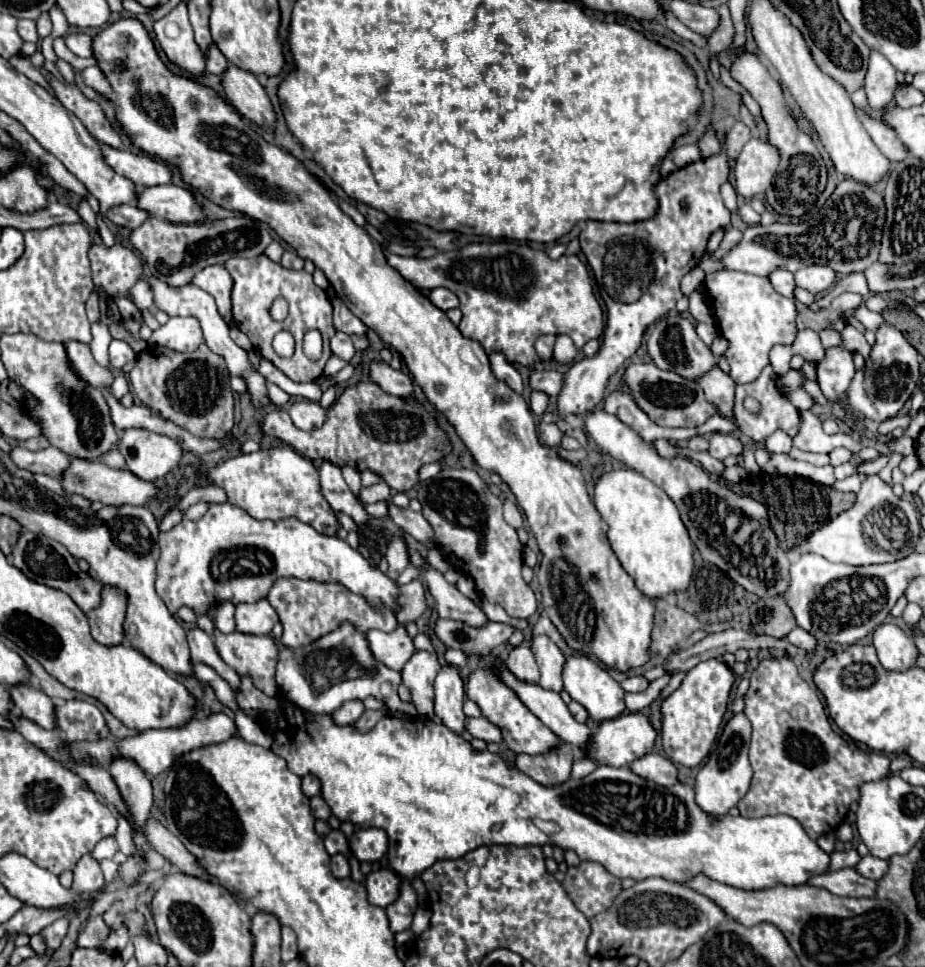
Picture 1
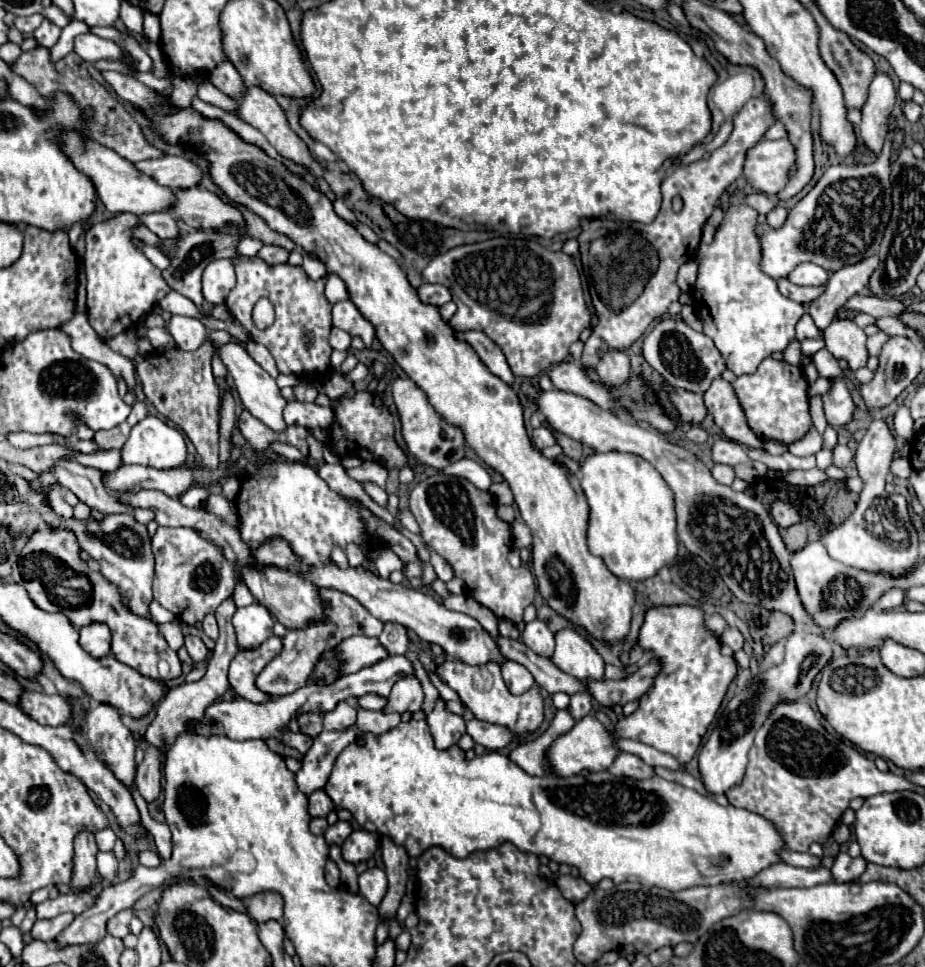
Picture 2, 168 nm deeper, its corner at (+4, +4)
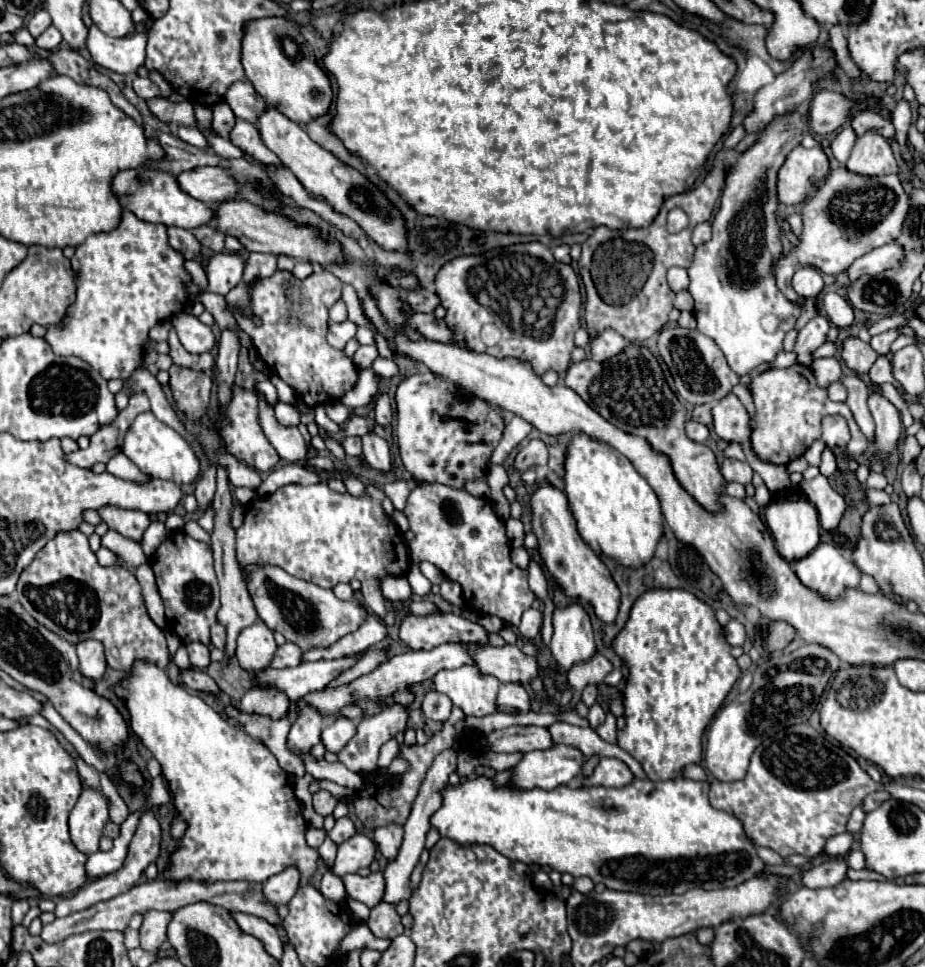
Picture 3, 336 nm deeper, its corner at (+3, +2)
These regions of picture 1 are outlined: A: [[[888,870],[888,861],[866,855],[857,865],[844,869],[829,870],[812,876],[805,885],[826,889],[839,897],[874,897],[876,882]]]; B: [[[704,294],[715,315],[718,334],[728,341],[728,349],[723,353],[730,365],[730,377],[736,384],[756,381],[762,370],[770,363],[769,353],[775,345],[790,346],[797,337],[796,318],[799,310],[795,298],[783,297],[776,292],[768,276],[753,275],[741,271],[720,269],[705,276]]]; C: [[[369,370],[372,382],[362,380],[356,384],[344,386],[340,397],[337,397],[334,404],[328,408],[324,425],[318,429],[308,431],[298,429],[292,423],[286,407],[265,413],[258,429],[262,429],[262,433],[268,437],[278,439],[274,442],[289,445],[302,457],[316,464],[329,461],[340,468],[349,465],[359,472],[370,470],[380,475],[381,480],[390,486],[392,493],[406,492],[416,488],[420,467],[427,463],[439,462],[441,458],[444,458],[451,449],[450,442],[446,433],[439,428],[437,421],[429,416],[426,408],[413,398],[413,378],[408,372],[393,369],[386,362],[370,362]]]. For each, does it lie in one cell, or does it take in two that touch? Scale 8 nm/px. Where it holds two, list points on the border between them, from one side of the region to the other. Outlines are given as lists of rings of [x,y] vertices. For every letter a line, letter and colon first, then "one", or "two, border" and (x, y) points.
A: two, border (852, 868), (863, 876), (877, 881)
B: one
C: two, border (372, 382), (376, 382), (386, 392), (396, 396), (412, 398)

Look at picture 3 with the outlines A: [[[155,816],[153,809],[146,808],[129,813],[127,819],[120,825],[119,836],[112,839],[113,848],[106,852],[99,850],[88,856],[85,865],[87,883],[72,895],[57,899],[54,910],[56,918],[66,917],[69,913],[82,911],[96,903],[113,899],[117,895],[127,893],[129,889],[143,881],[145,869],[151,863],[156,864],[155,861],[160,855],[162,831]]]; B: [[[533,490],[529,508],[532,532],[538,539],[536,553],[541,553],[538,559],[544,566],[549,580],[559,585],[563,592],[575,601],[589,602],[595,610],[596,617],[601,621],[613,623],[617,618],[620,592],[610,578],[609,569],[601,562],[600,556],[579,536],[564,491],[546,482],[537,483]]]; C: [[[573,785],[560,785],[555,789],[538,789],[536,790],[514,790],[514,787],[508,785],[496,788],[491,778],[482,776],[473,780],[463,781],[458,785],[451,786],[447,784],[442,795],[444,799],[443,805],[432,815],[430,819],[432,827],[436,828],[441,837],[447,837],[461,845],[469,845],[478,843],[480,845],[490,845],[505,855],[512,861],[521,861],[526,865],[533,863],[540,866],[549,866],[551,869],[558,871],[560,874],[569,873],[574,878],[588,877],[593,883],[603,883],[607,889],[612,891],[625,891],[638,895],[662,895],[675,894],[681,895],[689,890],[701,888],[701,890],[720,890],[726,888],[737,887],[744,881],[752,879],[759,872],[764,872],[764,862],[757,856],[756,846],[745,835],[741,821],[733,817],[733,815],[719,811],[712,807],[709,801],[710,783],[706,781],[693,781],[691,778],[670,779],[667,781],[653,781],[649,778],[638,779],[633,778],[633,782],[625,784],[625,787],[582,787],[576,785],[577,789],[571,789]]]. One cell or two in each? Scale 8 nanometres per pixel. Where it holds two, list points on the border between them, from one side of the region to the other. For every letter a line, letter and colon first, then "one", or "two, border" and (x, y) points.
A: two, border (147, 809), (138, 819), (136, 829), (128, 844), (123, 864), (113, 872), (87, 880)
B: one
C: one

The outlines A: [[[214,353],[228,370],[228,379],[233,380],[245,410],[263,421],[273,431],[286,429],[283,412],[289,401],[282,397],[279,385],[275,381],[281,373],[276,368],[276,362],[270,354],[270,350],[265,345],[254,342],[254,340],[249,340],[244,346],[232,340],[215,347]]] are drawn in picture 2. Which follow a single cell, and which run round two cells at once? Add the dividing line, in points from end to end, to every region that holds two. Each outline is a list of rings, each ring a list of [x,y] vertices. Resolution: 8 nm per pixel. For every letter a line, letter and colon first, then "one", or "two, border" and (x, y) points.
A: two, border (244, 345), (245, 350), (274, 380)

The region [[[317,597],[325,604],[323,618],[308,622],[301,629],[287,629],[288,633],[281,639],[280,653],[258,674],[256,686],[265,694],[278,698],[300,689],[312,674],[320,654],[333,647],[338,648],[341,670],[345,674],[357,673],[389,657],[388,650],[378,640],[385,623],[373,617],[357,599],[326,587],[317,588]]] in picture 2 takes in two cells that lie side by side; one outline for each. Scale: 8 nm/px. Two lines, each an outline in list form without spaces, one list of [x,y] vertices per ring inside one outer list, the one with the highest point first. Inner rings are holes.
[[[326,587],[317,588],[317,597],[325,604],[323,618],[308,622],[301,629],[287,629],[288,633],[282,637],[281,651],[273,657],[258,674],[256,686],[276,698],[294,693],[306,684],[308,676],[312,674],[320,654],[339,646],[344,638],[352,635],[366,635],[378,637],[382,633],[384,622],[373,617],[357,599],[347,593]]]
[[[352,635],[344,638],[337,648],[342,661],[341,670],[345,674],[357,673],[389,657],[378,637]]]

